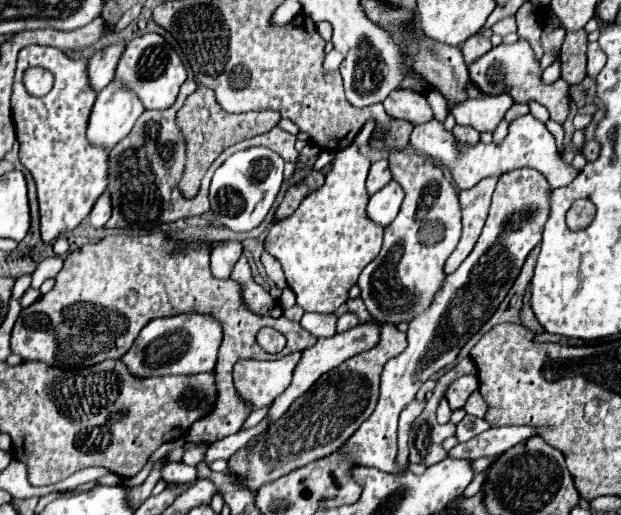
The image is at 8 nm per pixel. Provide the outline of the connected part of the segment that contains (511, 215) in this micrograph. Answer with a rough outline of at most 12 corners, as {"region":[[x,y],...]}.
{"region":[[499,176],[473,252],[409,322],[373,414],[339,448],[391,472],[397,420],[499,308],[549,192]]}

